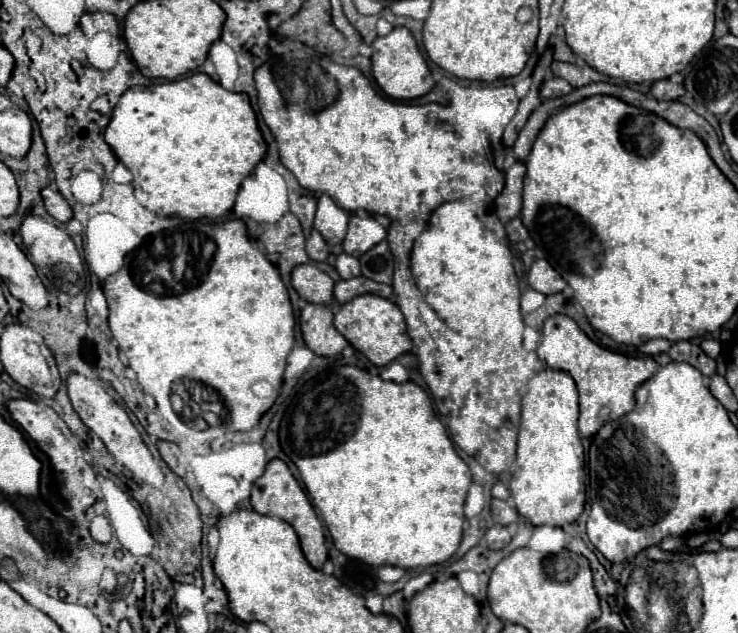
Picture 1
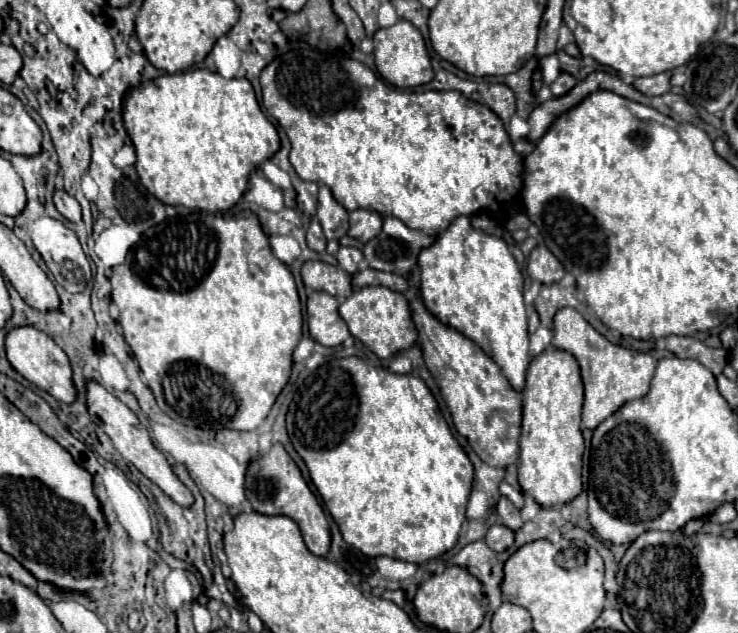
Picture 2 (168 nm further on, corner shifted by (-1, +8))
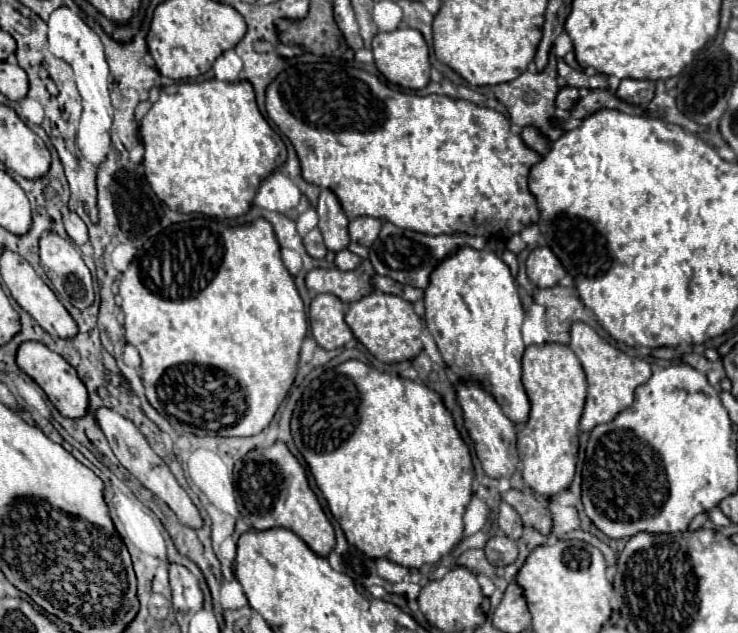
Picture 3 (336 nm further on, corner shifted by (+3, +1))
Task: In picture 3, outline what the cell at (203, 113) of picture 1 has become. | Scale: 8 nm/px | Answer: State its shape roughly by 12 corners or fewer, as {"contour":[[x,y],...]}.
{"contour":[[249,81],[175,83],[139,123],[169,209],[235,219],[287,159]]}

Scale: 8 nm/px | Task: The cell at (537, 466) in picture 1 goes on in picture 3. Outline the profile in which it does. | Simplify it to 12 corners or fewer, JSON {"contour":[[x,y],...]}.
{"contour":[[567,345],[523,355],[523,481],[551,499],[575,475],[585,373]]}

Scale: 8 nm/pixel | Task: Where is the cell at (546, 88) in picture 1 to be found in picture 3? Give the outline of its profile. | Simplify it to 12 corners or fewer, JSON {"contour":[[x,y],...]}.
{"contour":[[563,87],[555,97],[555,107],[569,111],[579,99],[577,87]]}

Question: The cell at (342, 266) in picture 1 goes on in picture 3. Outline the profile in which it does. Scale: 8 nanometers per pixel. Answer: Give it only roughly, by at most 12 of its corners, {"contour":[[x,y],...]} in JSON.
{"contour":[[349,249],[335,255],[335,265],[341,271],[351,271],[361,263]]}

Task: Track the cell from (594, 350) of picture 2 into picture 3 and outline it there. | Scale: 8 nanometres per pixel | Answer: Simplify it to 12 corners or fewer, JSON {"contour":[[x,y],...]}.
{"contour":[[571,325],[569,349],[587,375],[579,429],[631,407],[652,375],[646,360]]}

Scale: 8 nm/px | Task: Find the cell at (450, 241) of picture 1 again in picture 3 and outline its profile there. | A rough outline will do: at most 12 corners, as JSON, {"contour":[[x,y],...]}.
{"contour":[[459,247],[431,273],[425,325],[457,377],[513,423],[525,311],[509,267]]}

